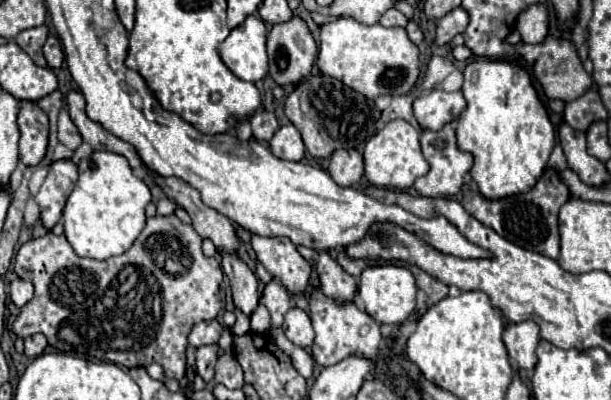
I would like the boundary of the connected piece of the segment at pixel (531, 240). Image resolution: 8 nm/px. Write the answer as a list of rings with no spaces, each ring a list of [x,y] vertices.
[[[546,169],[538,183],[524,195],[506,197],[500,201],[488,201],[478,191],[472,191],[470,197],[464,199],[464,209],[474,215],[480,223],[494,229],[504,239],[524,247],[528,251],[546,255],[550,259],[558,259],[560,255],[560,235],[558,235],[558,211],[570,199],[568,187],[560,181],[554,169]]]

